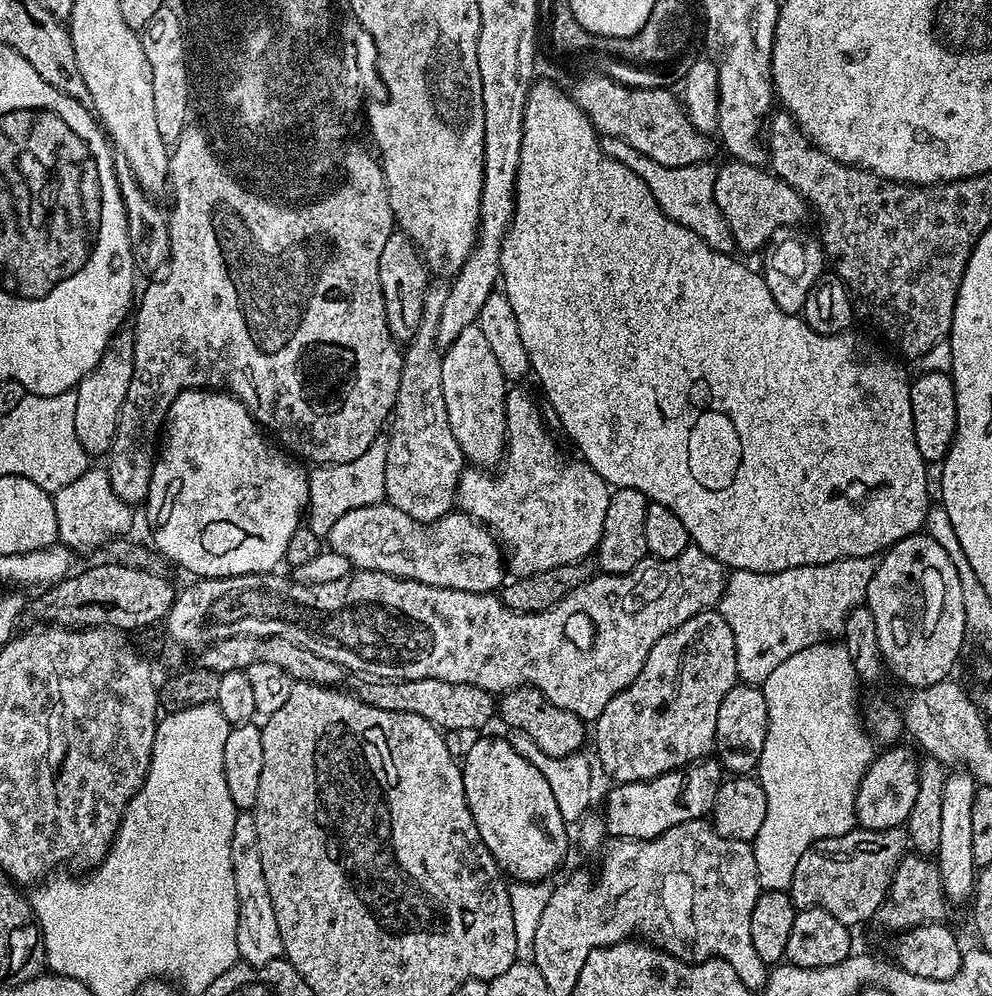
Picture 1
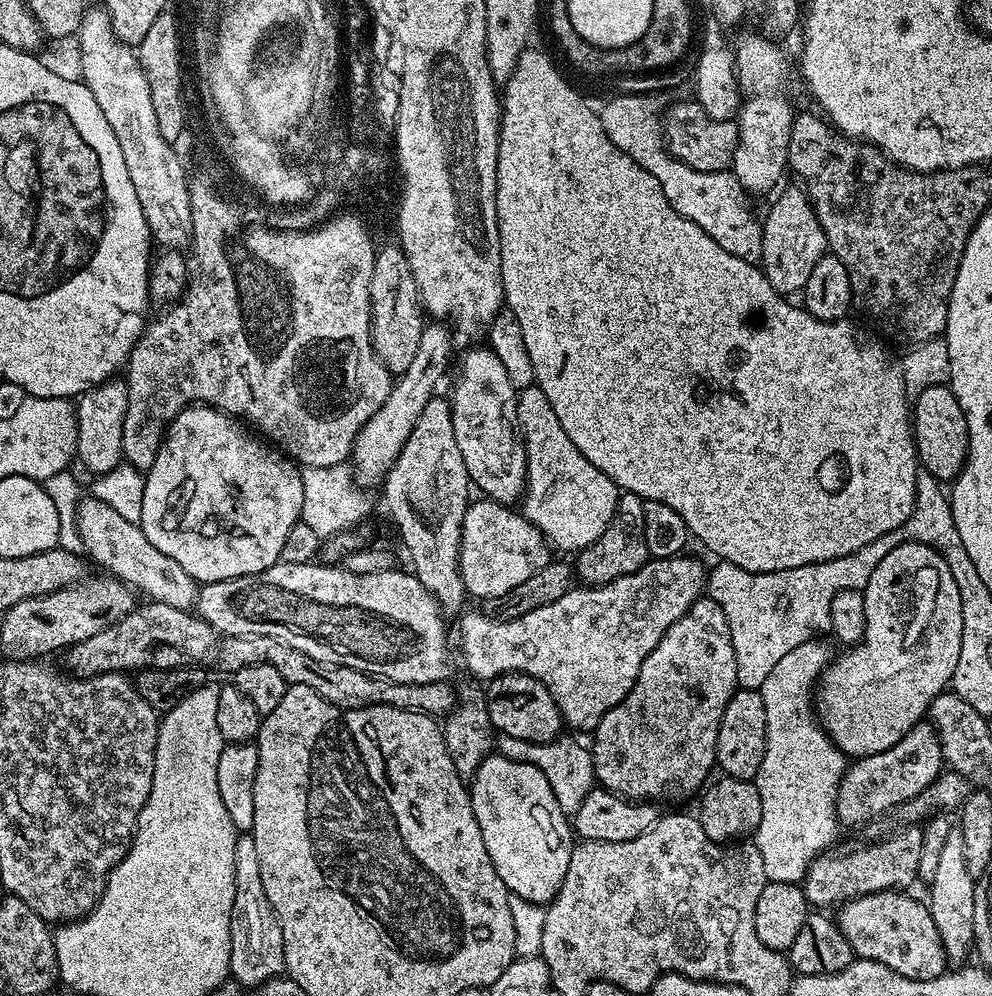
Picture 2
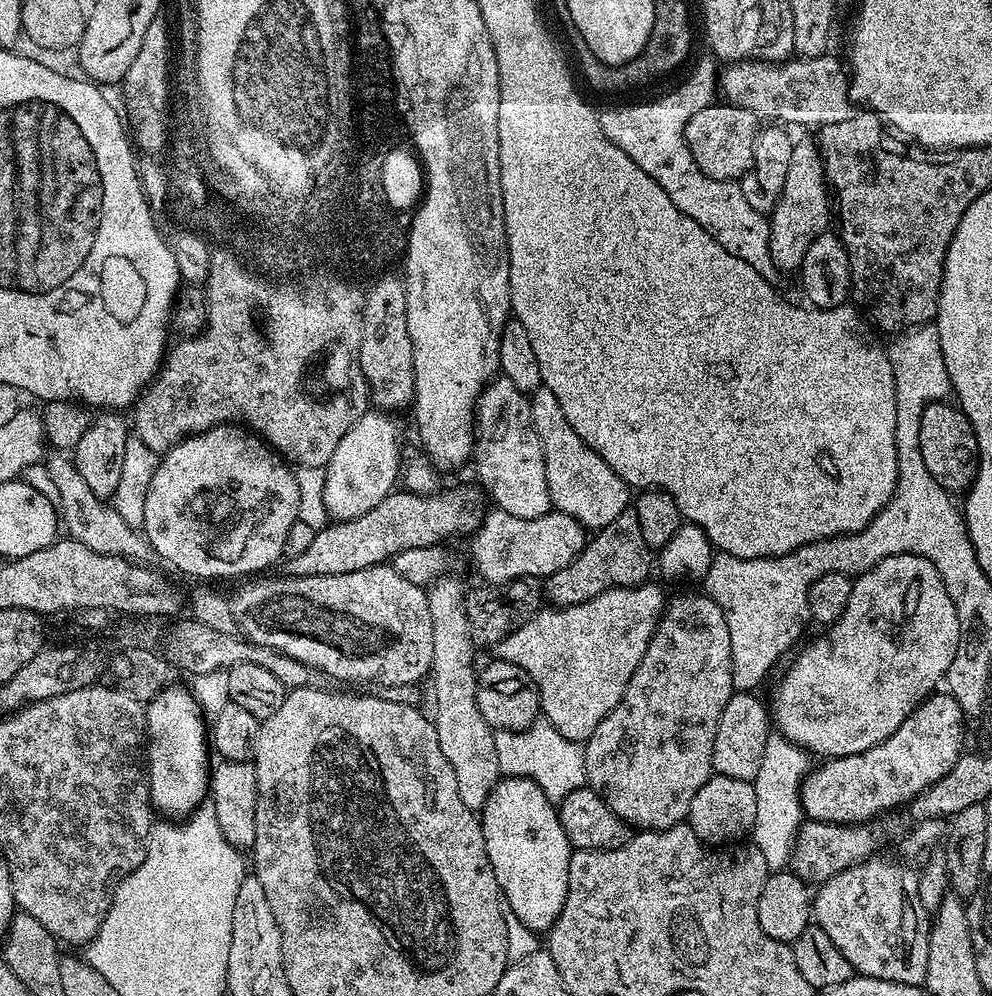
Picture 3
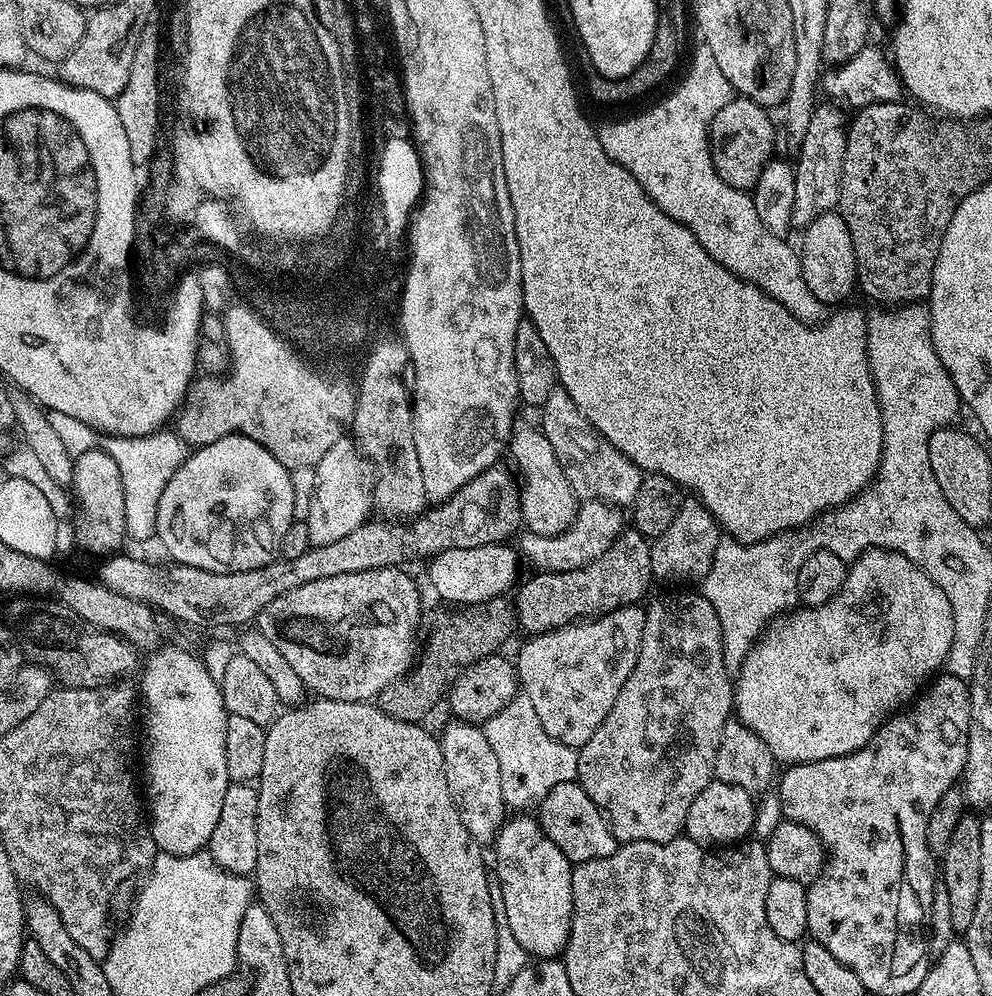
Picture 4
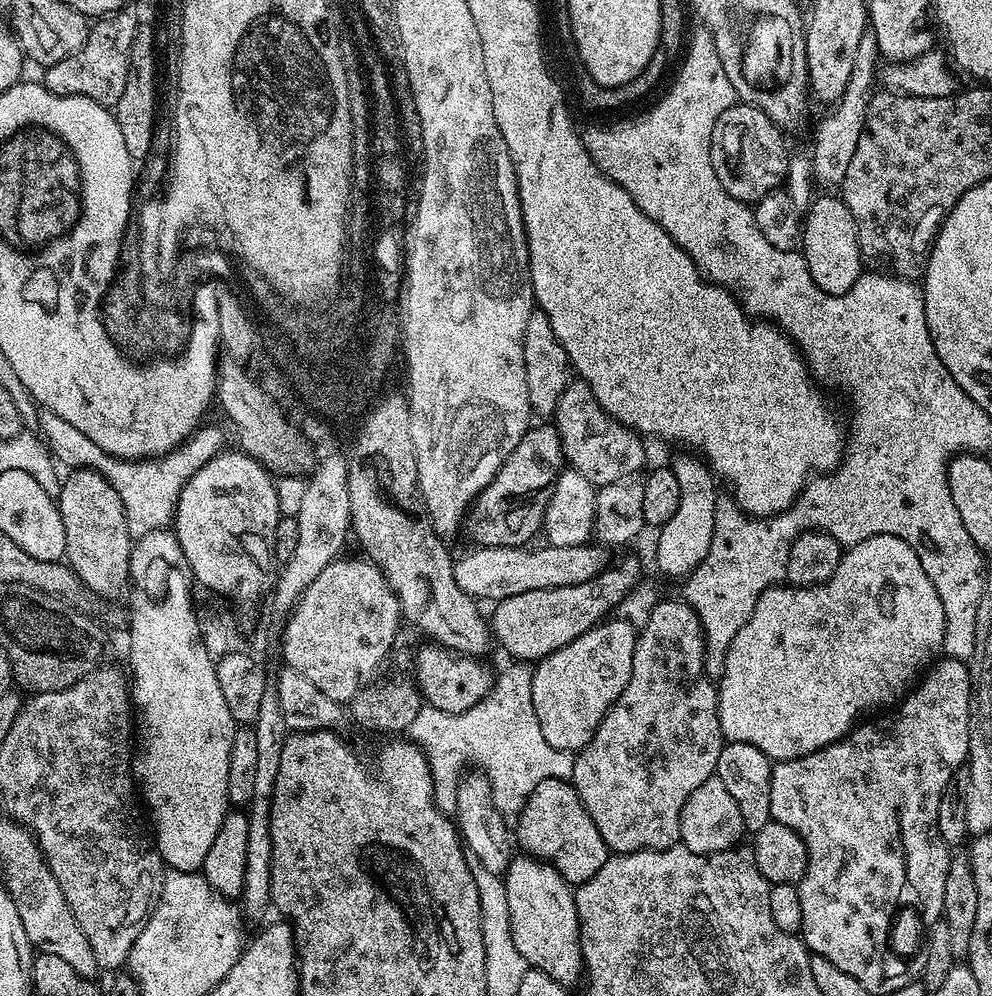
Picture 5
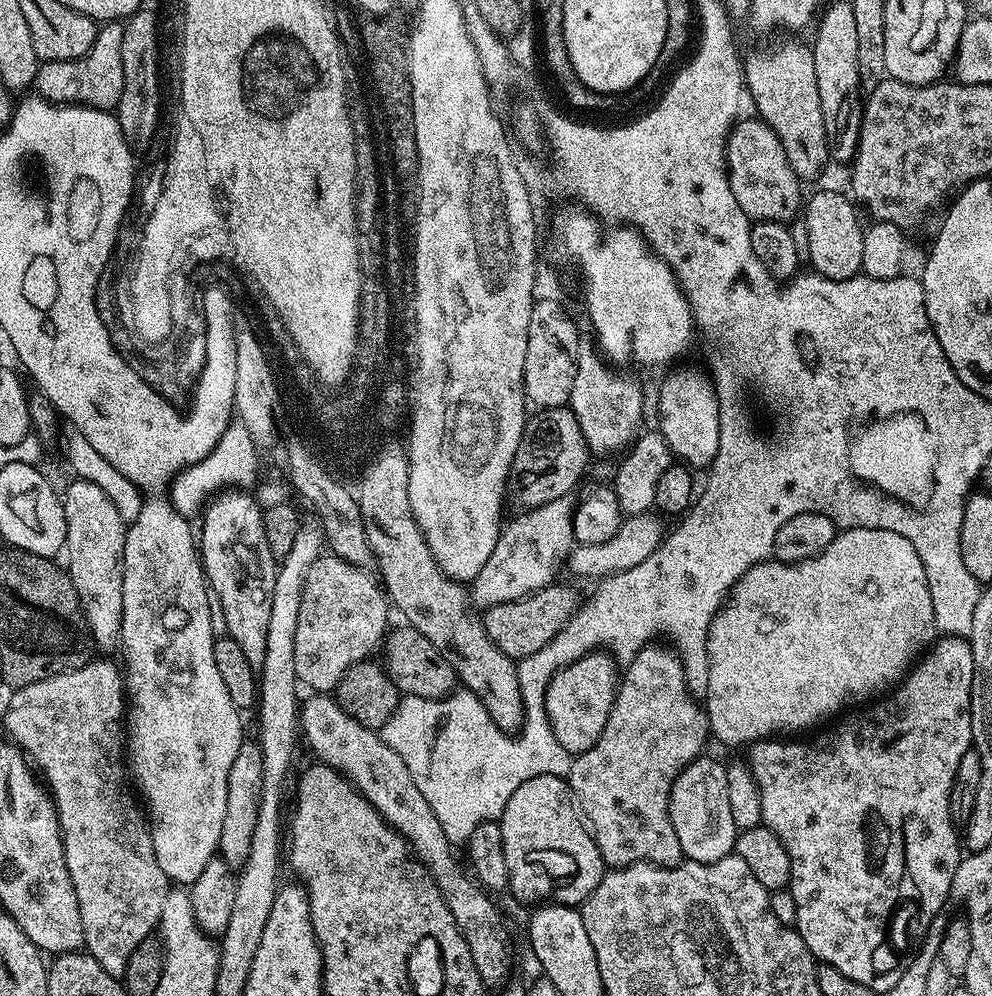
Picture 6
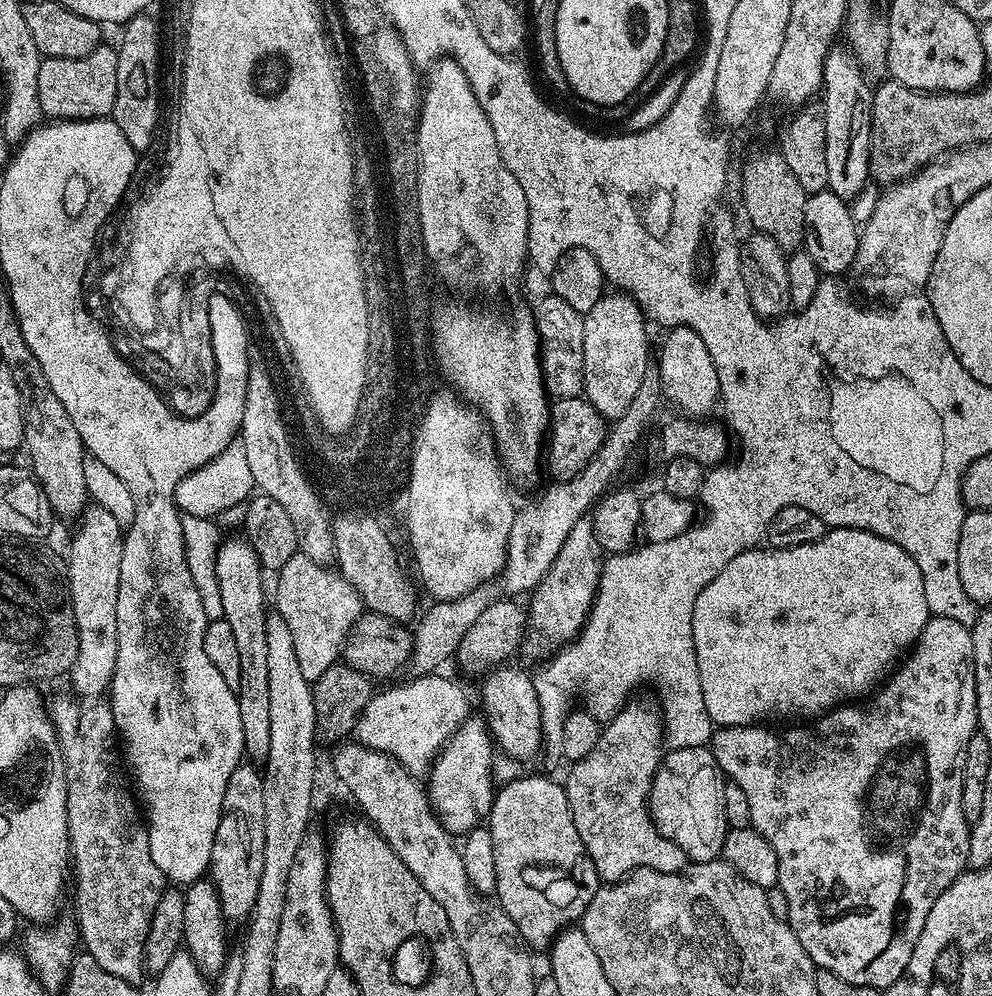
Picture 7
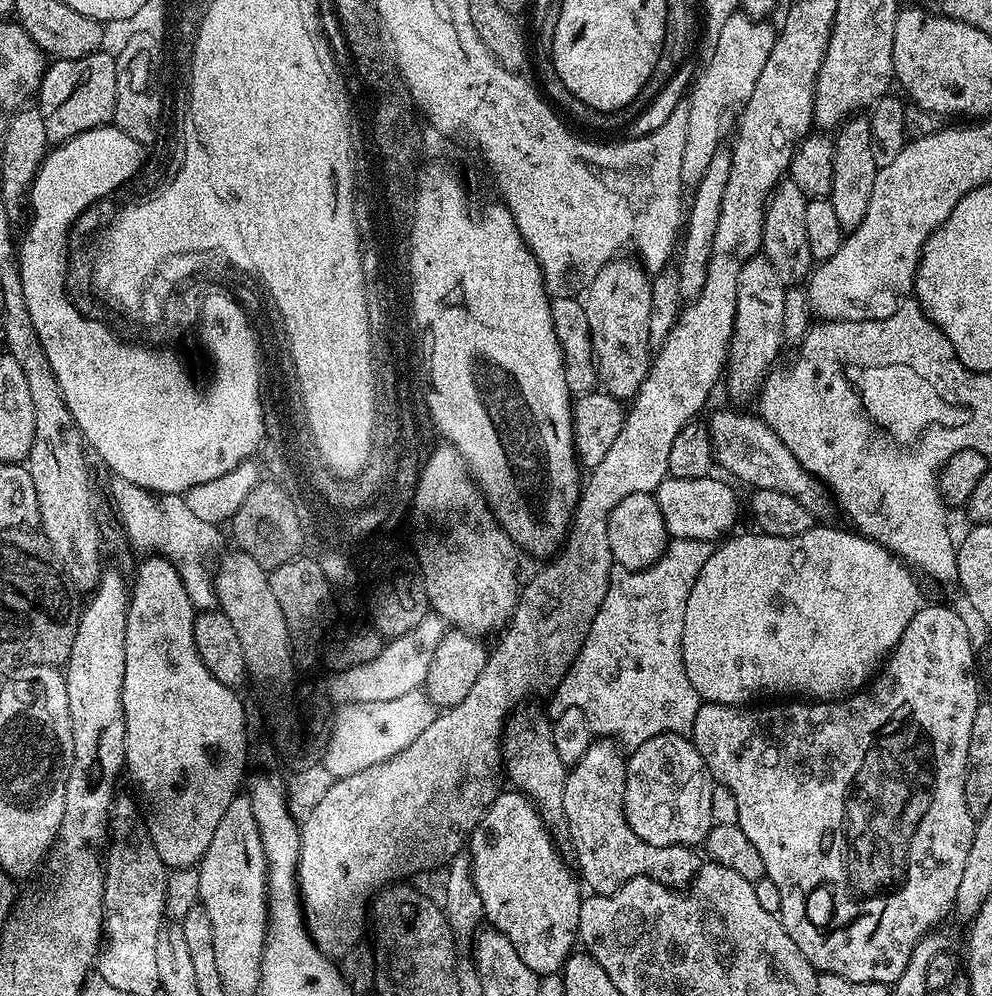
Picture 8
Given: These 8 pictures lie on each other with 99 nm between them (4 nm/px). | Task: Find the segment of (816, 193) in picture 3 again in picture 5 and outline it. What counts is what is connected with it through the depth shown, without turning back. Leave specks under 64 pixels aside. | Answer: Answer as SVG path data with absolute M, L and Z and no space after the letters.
M870 30L864 31L862 38L858 38L858 51L854 57L854 66L850 69L850 82L846 82L846 90L842 98L836 101L831 110L825 111L828 113L821 118L820 125L816 128L816 137L812 140L810 159L812 175L817 185L843 185L846 166L850 166L850 158L854 158L858 138L862 138L868 107L878 84L878 65L881 60L874 34Z

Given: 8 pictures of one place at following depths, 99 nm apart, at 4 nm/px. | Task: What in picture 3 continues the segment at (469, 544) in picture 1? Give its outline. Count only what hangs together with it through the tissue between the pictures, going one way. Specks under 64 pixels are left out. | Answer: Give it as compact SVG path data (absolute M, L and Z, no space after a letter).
M492 510L485 515L480 528L471 537L472 564L481 576L481 581L489 585L505 586L521 578L547 578L558 570L568 568L574 557L579 556L586 543L586 530L574 518L565 512L551 511L542 518L514 518L514 514L506 514L499 510Z

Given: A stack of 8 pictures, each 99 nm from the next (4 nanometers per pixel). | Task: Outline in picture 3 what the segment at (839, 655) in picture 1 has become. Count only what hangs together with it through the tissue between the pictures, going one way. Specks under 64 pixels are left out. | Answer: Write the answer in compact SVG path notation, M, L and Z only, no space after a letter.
M779 734L769 735L766 742L766 754L762 754L762 766L758 769L754 786L754 799L758 802L758 814L750 833L751 843L762 850L769 870L784 870L789 867L792 847L802 821L805 819L803 806L800 804L800 787L810 771L810 756L805 749L791 744Z

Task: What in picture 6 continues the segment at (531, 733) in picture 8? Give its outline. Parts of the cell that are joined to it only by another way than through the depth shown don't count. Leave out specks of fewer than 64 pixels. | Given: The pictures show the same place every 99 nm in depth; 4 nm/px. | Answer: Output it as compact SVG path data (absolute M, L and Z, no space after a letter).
M371 527L367 532L367 541L370 542L373 559L378 571L382 587L391 603L405 616L407 627L418 630L418 634L426 634L430 642L450 662L450 666L456 671L456 679L467 691L473 692L486 706L488 719L494 721L503 732L515 734L524 725L524 703L522 702L522 690L518 686L518 674L516 673L517 661L505 654L484 629L483 619L470 607L468 593L465 585L458 580L451 580L434 560L430 548L423 537L416 540L416 544L396 544L392 537L386 537L376 528Z

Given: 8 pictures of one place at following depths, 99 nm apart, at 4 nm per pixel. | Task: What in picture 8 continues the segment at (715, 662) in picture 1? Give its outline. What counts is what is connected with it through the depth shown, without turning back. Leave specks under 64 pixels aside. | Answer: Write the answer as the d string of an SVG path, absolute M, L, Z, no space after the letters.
M600 738L589 746L577 764L568 769L562 806L564 818L568 821L567 839L572 839L576 847L575 867L579 879L587 887L589 884L592 887L589 889L597 896L617 892L627 880L639 876L648 876L668 888L687 889L700 873L701 853L687 844L650 846L650 842L642 842L642 838L634 834L624 809L628 765L625 757L620 757L620 752L619 743Z

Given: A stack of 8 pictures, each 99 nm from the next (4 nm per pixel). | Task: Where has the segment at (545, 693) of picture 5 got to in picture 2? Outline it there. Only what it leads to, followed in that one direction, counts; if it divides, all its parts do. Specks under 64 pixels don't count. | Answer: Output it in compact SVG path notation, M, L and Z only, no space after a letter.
M689 554L671 556L668 560L649 559L637 572L626 574L608 584L576 586L562 594L558 602L530 610L512 620L497 619L480 612L465 611L460 620L460 648L468 668L481 682L504 676L507 672L524 672L533 676L554 698L563 723L591 733L602 718L634 686L642 662L662 642L662 634L690 610L694 601L701 599L706 588L706 568Z

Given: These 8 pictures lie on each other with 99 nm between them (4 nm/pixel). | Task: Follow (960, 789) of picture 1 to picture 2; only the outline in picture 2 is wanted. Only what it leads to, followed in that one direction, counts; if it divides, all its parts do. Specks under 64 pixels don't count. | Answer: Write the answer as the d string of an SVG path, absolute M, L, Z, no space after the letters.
M954 830L942 845L938 858L938 867L931 874L926 903L930 918L934 918L934 926L938 926L938 938L942 942L945 961L960 966L964 960L974 952L976 939L974 938L974 894L976 893L976 880L966 870L966 858L962 847L962 834Z

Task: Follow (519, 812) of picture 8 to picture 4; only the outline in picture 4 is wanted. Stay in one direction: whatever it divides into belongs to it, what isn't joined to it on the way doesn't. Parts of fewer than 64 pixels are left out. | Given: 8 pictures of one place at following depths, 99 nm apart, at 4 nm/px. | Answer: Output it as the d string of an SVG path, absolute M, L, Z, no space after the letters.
M576 780L562 782L554 786L550 794L546 794L546 798L538 806L538 819L550 842L554 842L573 865L590 862L594 858L606 858L614 854L618 847L608 821L600 813L598 806L594 806L590 794L586 794L584 787Z

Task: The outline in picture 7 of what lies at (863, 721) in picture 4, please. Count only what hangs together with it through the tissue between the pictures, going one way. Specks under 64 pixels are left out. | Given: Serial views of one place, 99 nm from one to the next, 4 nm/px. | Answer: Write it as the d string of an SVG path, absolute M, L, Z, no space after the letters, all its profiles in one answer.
M832 528L825 531L822 538L814 542L806 542L802 546L747 548L742 554L738 554L738 558L731 560L700 591L692 607L694 654L698 660L698 682L702 684L702 698L706 701L706 714L710 714L713 725L733 728L747 724L760 724L767 721L764 720L767 716L815 718L832 711L833 708L859 701L867 697L893 671L897 661L911 649L922 634L929 615L926 606L926 590L922 582L922 570L918 570L918 562L914 562L914 558L910 558L910 554L902 550L902 546L876 536L873 532L863 532L857 528Z

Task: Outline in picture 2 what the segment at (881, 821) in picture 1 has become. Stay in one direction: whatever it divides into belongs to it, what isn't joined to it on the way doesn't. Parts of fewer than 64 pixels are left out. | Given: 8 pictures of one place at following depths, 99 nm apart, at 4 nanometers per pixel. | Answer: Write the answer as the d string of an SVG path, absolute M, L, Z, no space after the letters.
M928 722L914 725L901 740L894 742L894 746L890 746L890 750L861 756L845 767L844 776L836 791L837 821L841 825L864 826L891 813L893 808L922 794L926 786L939 780L944 767L944 755L936 729Z

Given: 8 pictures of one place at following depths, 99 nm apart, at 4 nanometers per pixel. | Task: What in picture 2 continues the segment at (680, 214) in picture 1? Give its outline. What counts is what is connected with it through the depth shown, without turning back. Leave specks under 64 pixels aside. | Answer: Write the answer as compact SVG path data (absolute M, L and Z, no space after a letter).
M659 95L652 96L616 96L603 109L599 109L598 115L610 142L618 146L638 166L650 170L654 178L662 186L662 194L690 222L702 226L722 250L730 250L743 260L759 261L762 254L762 234L764 229L761 221L756 220L754 213L748 209L745 193L742 191L736 176L730 170L727 172L703 172L686 166L681 160L676 160L668 152L662 135L662 116L660 112Z

